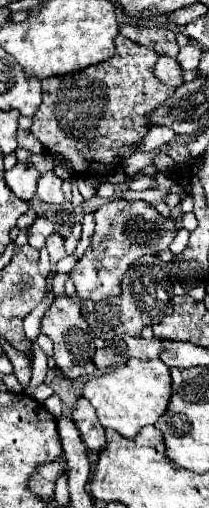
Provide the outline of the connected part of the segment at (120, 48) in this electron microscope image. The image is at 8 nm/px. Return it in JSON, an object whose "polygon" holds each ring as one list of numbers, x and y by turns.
{"polygon":[[121,34,114,42,116,51,110,60,42,80,42,104,30,130,44,144,44,150,64,156,78,176,98,176,120,166,134,152,134,144,146,136,146,114,174,94,174,88,166,88,152,74,156,52]]}

